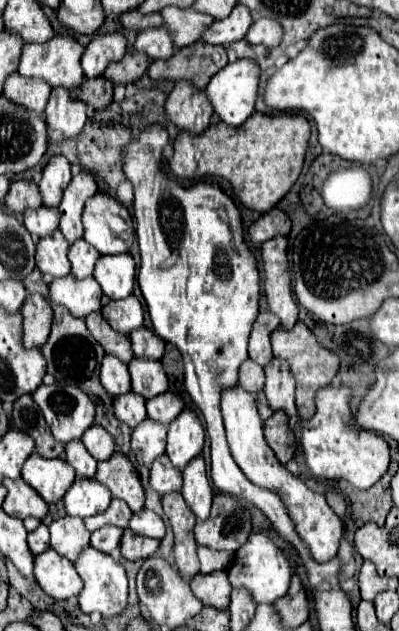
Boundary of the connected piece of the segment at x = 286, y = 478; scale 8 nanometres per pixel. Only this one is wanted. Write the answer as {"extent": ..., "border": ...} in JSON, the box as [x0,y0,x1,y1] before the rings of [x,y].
{"extent":[222,386,344,562],"border":[[[240,386],[228,390],[226,394],[222,394],[222,418],[224,418],[224,426],[226,426],[226,436],[228,436],[228,446],[232,452],[234,462],[240,466],[240,470],[246,474],[246,478],[266,490],[274,490],[280,500],[284,502],[292,522],[294,522],[294,530],[298,532],[300,540],[308,546],[312,558],[316,562],[330,562],[340,546],[340,538],[344,534],[344,526],[338,518],[338,514],[328,506],[326,498],[318,492],[312,492],[300,478],[292,476],[272,454],[270,446],[264,440],[262,434],[262,420],[258,416],[254,398],[246,392],[240,390]]]}

